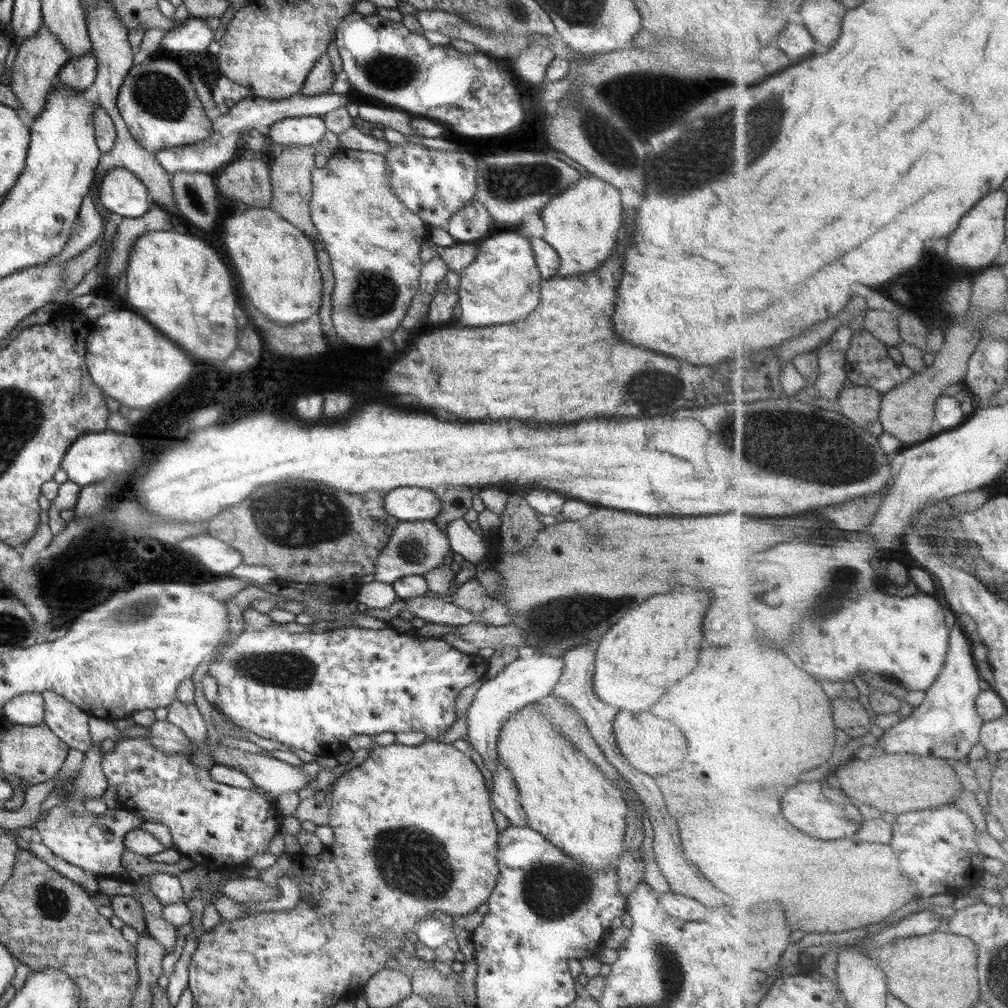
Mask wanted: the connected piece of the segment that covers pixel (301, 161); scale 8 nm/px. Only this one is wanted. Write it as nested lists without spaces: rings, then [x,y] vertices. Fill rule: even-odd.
[[[314,143],[310,146],[288,145],[282,148],[280,156],[274,157],[271,165],[271,185],[273,188],[273,197],[269,208],[278,212],[284,220],[298,227],[312,242],[321,243],[320,234],[314,228],[310,214],[310,201],[312,196],[312,170],[314,170],[314,158],[316,152],[321,150],[320,143]]]

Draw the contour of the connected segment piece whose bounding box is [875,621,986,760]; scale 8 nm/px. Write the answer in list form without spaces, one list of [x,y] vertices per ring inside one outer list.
[[[957,621],[951,630],[951,649],[939,682],[927,690],[927,699],[915,707],[908,718],[885,731],[882,738],[875,740],[879,753],[909,753],[965,760],[972,754],[976,744],[982,744],[986,720],[978,710],[978,701],[984,690],[980,686],[982,674],[976,662],[974,645],[964,626]]]

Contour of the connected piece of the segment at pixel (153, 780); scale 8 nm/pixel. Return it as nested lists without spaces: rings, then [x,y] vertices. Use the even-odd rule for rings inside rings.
[[[125,738],[116,742],[114,752],[107,753],[102,760],[104,775],[109,787],[116,787],[120,809],[136,814],[148,822],[160,822],[168,826],[172,833],[172,848],[182,856],[197,862],[200,868],[208,871],[232,871],[250,864],[253,855],[268,852],[268,843],[277,838],[282,823],[276,804],[270,804],[258,792],[236,789],[215,782],[206,769],[195,766],[190,757],[164,755],[153,748],[144,738]]]

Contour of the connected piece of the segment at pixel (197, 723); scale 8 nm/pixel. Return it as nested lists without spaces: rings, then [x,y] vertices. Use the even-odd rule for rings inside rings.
[[[176,699],[166,710],[167,720],[182,729],[194,743],[202,744],[208,738],[208,724],[196,704],[186,704]]]

